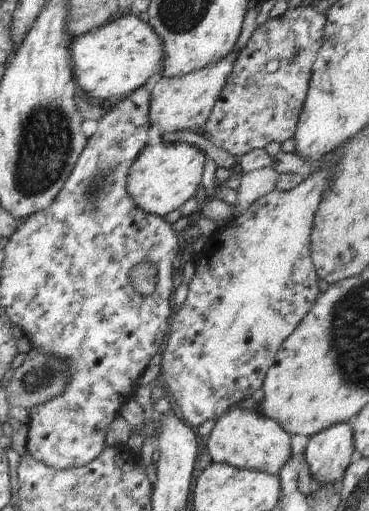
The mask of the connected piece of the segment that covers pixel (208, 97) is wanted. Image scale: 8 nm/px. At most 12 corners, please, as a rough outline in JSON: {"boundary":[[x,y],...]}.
{"boundary":[[237,51],[181,77],[162,77],[149,121],[161,134],[201,132]]}

